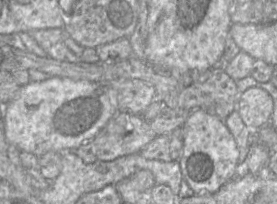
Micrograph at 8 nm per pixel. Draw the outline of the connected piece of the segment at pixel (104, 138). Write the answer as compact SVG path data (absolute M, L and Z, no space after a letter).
M119 110L92 139L97 160L112 161L139 151L157 135L142 115Z

